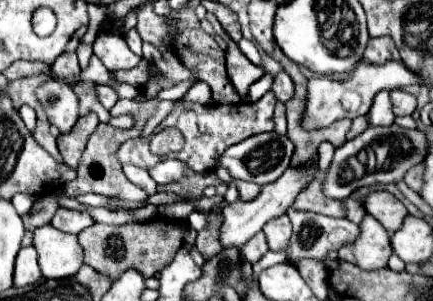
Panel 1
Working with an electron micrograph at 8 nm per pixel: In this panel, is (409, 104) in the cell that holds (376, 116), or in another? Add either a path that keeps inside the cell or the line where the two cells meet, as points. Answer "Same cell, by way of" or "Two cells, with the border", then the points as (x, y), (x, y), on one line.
Two cells, with the border (390, 92), (389, 95), (392, 103), (392, 110), (396, 116)

